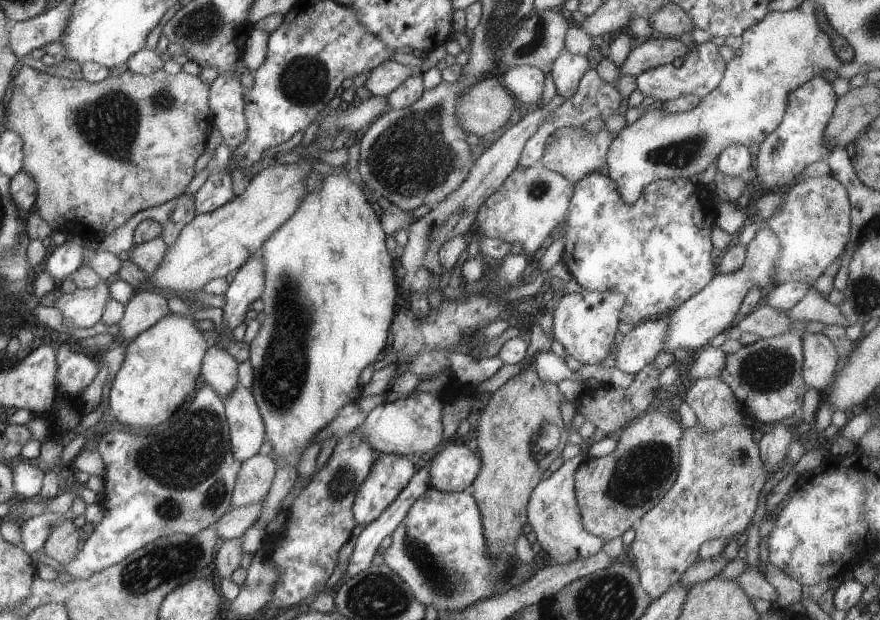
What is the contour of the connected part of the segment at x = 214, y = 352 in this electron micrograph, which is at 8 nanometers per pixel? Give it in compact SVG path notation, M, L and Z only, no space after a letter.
M213 342L202 363L202 378L224 399L230 392L235 391L239 383L238 365L236 358Z

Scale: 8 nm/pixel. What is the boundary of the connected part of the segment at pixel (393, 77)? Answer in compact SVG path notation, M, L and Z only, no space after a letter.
M386 61L384 64L373 68L363 86L370 94L377 97L387 97L393 90L396 90L406 78L422 73L420 67L410 67Z

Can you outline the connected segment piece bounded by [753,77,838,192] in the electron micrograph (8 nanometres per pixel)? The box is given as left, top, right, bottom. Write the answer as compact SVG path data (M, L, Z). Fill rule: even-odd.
M814 77L800 88L789 94L789 105L782 122L774 132L771 132L760 144L757 161L753 172L757 176L754 182L761 190L769 192L784 190L794 184L794 179L810 164L826 158L828 154L824 131L832 118L837 94L833 84L824 77Z

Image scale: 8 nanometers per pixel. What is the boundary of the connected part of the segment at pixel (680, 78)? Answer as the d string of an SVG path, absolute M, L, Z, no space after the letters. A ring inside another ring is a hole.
M708 41L707 43L698 43L695 49L685 54L684 62L681 66L674 66L668 63L653 69L648 69L636 77L637 89L646 97L668 102L678 97L696 95L704 98L710 94L714 88L720 84L724 71L726 70L726 61L720 55L719 46Z

